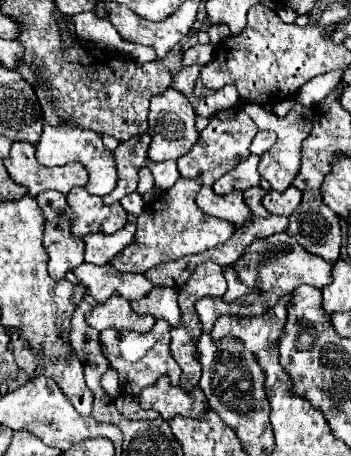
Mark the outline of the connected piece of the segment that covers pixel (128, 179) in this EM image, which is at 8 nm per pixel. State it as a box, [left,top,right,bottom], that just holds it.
[102,134,150,204]

